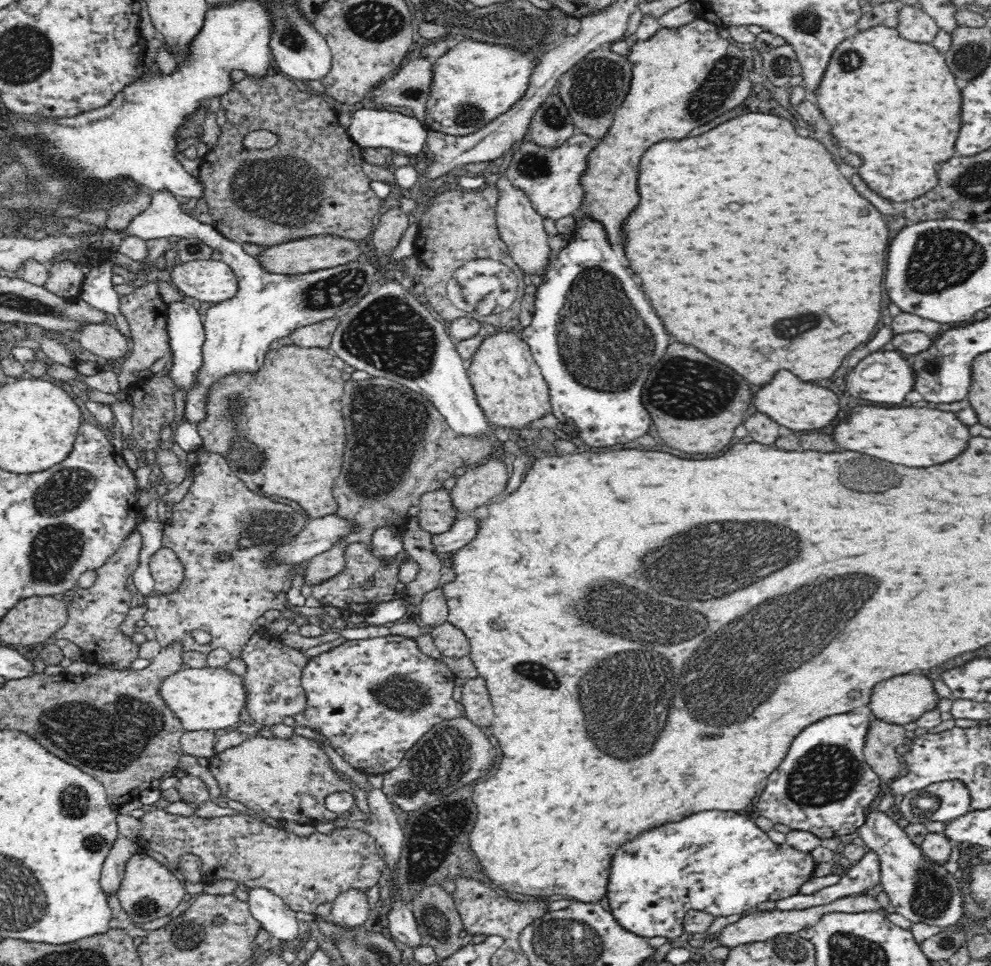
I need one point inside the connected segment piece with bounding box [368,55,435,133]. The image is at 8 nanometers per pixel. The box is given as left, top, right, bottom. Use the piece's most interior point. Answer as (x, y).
(410, 87)

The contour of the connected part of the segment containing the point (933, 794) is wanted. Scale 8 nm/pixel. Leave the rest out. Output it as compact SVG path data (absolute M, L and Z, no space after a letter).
M960 781L937 783L901 798L900 811L911 824L949 822L971 812L971 797Z

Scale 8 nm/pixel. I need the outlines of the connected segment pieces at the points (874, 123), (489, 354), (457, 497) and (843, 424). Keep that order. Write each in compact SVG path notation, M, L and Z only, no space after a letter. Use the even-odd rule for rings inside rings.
M878 25L858 31L853 37L838 44L828 67L818 88L816 102L822 112L832 120L834 134L838 136L842 146L850 148L850 152L864 156L864 164L868 168L860 168L860 174L870 184L870 188L876 190L882 182L882 190L876 190L880 196L890 198L896 203L908 201L908 194L918 194L918 178L926 172L930 162L936 170L936 166L942 166L954 156L956 138L962 128L962 94L956 86L957 76L946 63L944 53L938 51L933 43L906 39L897 31L897 27ZM894 168L914 168L914 172L918 172L918 178L908 186L908 182L902 182L902 178L898 176L880 174L894 172Z
M513 329L510 332L498 330L496 334L488 336L486 340L483 340L473 356L471 366L467 368L467 377L474 389L482 411L490 422L500 428L508 427L510 429L522 430L534 420L552 413L545 377L542 376L541 368L536 366L530 347L520 336L518 329Z
M487 459L478 467L469 468L449 490L451 503L459 514L482 511L483 506L502 497L509 479L504 462Z
M858 406L852 410L848 420L840 420L836 426L836 442L848 450L878 456L882 460L926 468L944 464L958 458L970 446L970 430L954 412L932 410L932 408L876 408Z

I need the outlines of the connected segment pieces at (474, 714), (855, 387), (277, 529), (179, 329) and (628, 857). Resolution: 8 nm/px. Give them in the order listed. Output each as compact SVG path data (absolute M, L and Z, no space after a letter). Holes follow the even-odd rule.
M482 675L468 679L462 686L461 702L466 707L465 716L477 725L486 728L494 720L492 699L486 679Z
M886 350L872 352L858 362L858 366L848 374L848 392L856 398L878 402L878 404L900 404L906 400L908 392L916 386L916 371L900 351Z
M201 446L196 450L197 459L193 464L194 478L180 502L170 505L172 517L164 523L161 530L161 545L170 549L184 563L184 582L174 594L152 594L147 598L143 619L156 633L155 640L166 646L180 639L184 650L198 651L207 655L213 648L226 648L233 657L239 656L249 638L255 633L252 623L264 616L268 610L282 612L288 608L286 592L292 588L296 576L296 563L274 560L274 554L282 544L290 544L294 536L304 530L307 519L290 504L276 502L272 498L260 496L241 481L230 468L229 460L222 453ZM204 630L212 636L211 641L199 644L194 641L192 632Z
M186 300L168 304L166 330L169 333L169 345L172 351L172 367L168 375L174 377L175 388L186 392L203 361L202 348L205 342L205 328L203 325L203 310L196 310Z
M712 811L698 812L692 816L688 816L685 820L678 823L669 823L666 826L656 828L652 832L646 832L642 836L638 836L638 840L626 844L626 848L622 848L622 852L618 852L618 856L614 858L614 868L612 868L612 876L610 876L610 885L608 888L608 904L610 911L614 913L614 917L622 927L632 931L640 936L652 938L653 936L664 936L668 938L678 938L684 932L682 920L686 916L688 910L703 910L708 914L717 916L734 915L736 918L748 912L756 910L757 906L762 903L772 902L778 903L780 900L785 900L790 896L800 894L800 888L810 882L814 878L814 870L816 870L816 860L812 856L812 851L802 852L793 845L784 841L782 844L774 842L764 830L760 830L758 826L748 816L738 814L732 811Z

